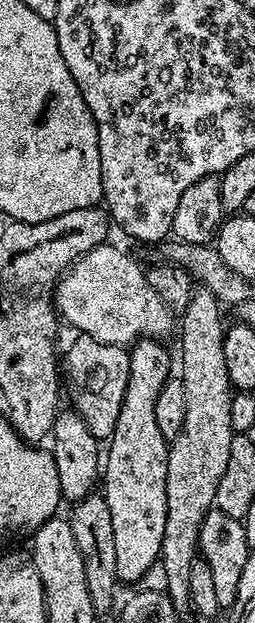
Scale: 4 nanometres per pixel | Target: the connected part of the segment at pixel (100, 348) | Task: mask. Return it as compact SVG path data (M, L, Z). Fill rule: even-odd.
M83 333L75 337L77 339L69 345L68 352L62 355L66 395L72 398L71 410L86 421L90 433L94 433L96 439L107 441L114 433L114 425L118 425L122 397L126 395L126 381L130 377L130 357L119 343L103 343Z

